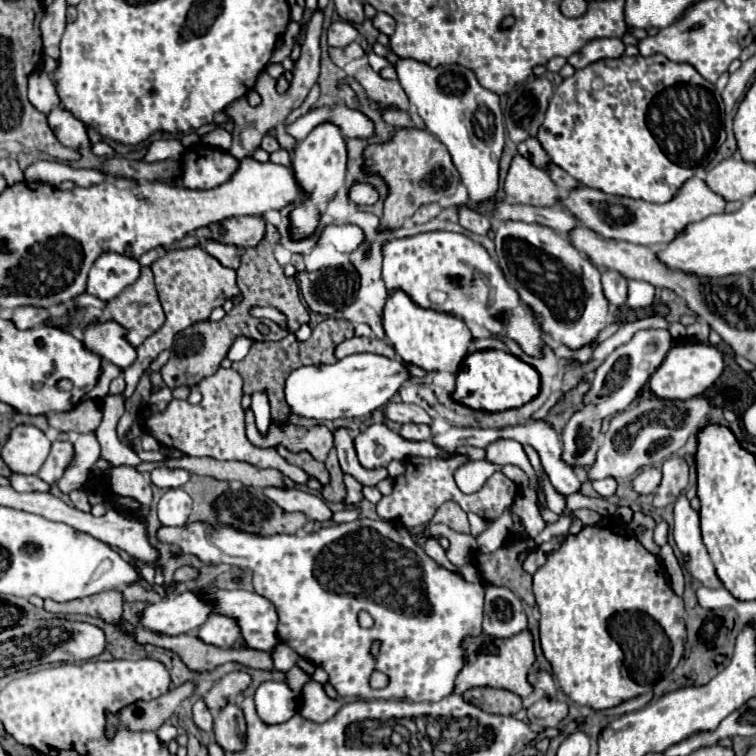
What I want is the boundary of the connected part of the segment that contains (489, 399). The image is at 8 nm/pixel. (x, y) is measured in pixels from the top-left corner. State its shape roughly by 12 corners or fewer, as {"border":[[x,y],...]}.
{"border":[[506,351],[470,353],[454,399],[516,409],[540,393],[538,371]]}

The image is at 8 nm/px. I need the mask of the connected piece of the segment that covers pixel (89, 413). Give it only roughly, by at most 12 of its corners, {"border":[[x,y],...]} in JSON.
{"border":[[82,401],[72,411],[48,415],[64,433],[94,431],[102,421],[98,401]]}

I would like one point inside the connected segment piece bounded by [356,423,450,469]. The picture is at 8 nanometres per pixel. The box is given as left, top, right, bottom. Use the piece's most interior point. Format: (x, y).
(377, 446)

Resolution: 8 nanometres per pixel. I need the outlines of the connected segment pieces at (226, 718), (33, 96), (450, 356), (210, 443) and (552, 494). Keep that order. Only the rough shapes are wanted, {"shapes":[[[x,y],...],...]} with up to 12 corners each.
{"shapes":[[[232,701],[214,717],[224,751],[244,747],[244,715]],[[48,73],[28,79],[28,99],[42,113],[60,105]],[[388,295],[384,329],[424,371],[456,373],[472,341],[448,313]],[[218,369],[199,383],[198,405],[172,399],[144,411],[158,443],[194,457],[310,475],[276,449],[248,443],[242,379]],[[542,473],[542,491],[548,509],[562,513],[566,507],[564,495],[560,495],[548,475]]]}

